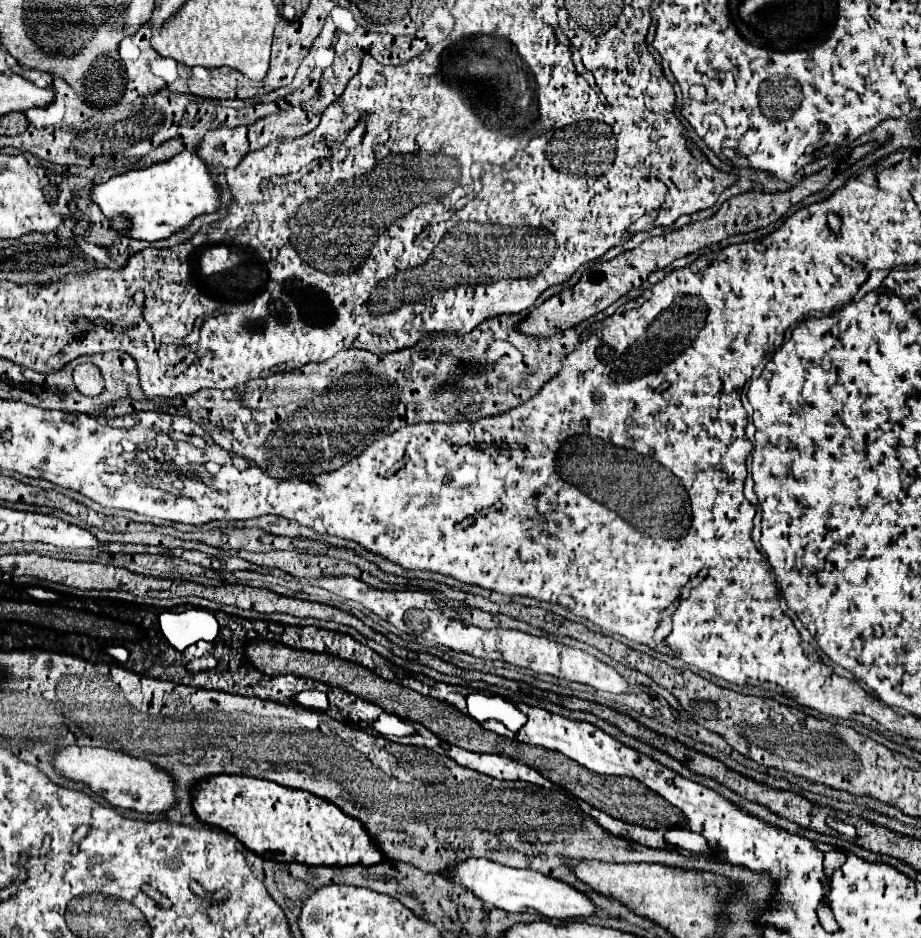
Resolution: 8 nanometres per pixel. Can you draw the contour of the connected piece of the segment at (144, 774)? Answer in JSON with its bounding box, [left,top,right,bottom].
[51,747,175,813]

